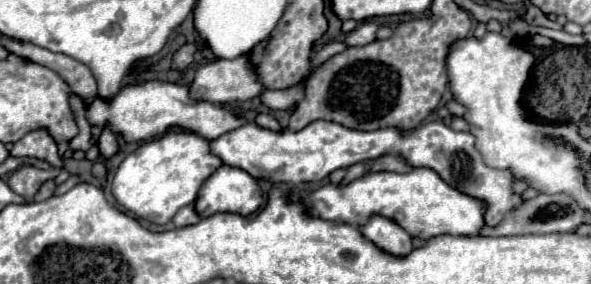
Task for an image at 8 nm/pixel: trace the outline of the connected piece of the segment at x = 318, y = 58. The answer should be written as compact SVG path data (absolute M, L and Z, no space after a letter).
M333 41L328 43L321 51L319 51L312 60L312 67L318 68L325 63L329 58L337 53L343 52L347 49L347 45L344 42Z

